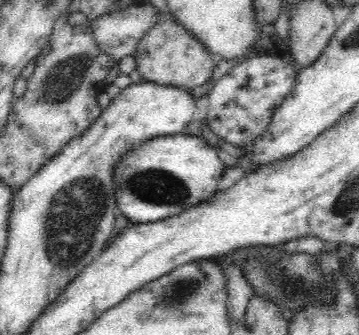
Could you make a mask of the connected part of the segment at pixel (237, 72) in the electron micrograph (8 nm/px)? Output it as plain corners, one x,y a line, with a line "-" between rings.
250,56
223,75
208,92
206,122
217,137
237,148
245,148
269,126
270,118
296,83
297,70
275,56

